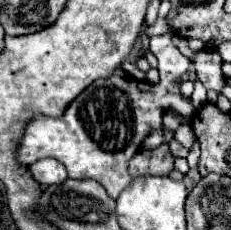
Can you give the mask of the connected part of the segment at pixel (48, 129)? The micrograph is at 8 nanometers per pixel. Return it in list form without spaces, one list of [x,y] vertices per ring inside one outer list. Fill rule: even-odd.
[[[173,33],[150,38],[149,50],[158,59],[161,85],[143,87],[139,81],[129,79],[123,71],[115,71],[107,79],[93,81],[69,105],[63,117],[53,119],[39,115],[33,119],[33,123],[25,129],[17,159],[23,165],[31,165],[43,157],[55,157],[65,165],[71,179],[95,179],[113,199],[117,199],[119,193],[131,183],[127,173],[129,159],[139,151],[149,131],[161,127],[165,107],[175,107],[181,115],[191,115],[195,111],[191,99],[181,97],[179,85],[175,83],[177,77],[185,75],[191,59],[179,53],[179,49],[171,43],[171,35]]]

